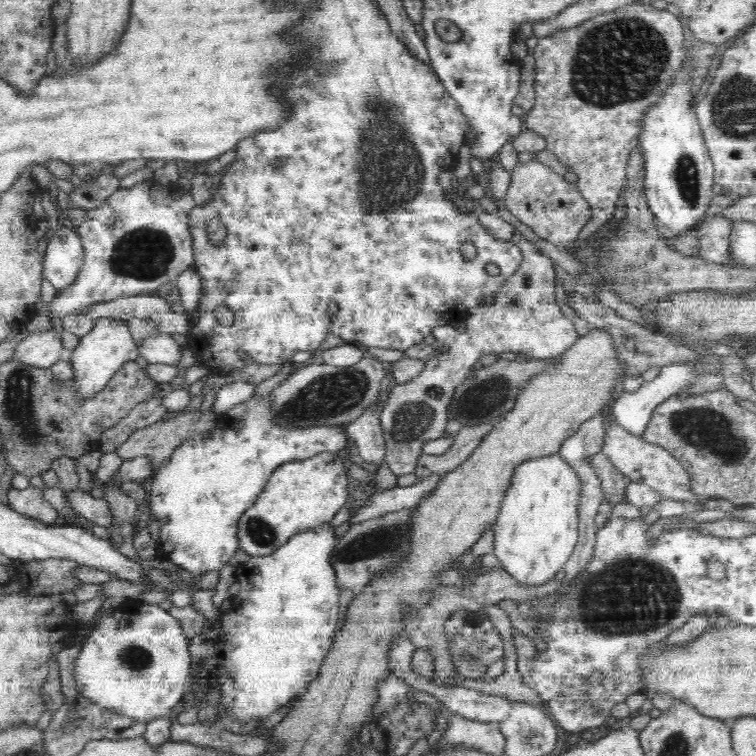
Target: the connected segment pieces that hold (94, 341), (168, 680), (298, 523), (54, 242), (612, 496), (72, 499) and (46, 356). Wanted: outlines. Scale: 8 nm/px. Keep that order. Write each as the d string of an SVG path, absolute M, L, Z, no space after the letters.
M122 317L95 319L92 330L80 339L78 346L71 352L70 366L74 369L77 394L84 400L100 393L125 362L137 359L139 359L137 344L133 341L125 319Z
M128 602L115 608L113 616L102 615L90 637L81 639L82 650L74 662L75 689L98 707L138 722L166 716L189 690L192 670L189 642L181 622L169 613L166 605Z
M320 453L301 461L290 461L281 464L269 476L266 486L258 494L254 504L238 520L236 535L238 535L240 549L250 557L270 556L274 550L284 546L299 531L310 530L311 527L316 527L322 522L330 522L340 512L340 508L351 499L348 494L347 469L346 457L340 453Z
M68 222L64 226L60 226L56 234L48 241L43 258L43 277L54 285L57 292L73 284L84 262L83 250L84 247L76 228L72 228Z
M602 452L594 454L589 461L600 477L604 499L608 499L614 506L621 502L622 498L626 496L626 486L631 482L631 478L620 473L614 463Z
M82 490L65 492L65 497L70 502L70 506L84 518L104 528L115 527L106 499L96 499Z
M52 328L50 331L29 334L21 340L11 360L23 362L28 366L48 368L60 361L60 351L63 348L60 333Z

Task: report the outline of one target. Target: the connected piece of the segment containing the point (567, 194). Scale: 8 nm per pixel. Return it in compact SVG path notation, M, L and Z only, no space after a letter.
M537 160L525 165L519 162L516 164L504 201L510 213L530 227L538 237L561 248L575 242L588 220L592 218L589 203L578 193L574 184L570 184L563 176L554 173Z

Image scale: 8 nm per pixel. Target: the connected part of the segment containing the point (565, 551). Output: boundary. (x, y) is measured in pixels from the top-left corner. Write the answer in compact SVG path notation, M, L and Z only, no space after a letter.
M558 454L524 461L517 466L492 529L494 531L493 553L502 568L514 577L522 588L526 585L532 585L534 588L544 586L544 582L562 570L573 553L578 538L578 506L580 506L578 494L580 494L578 475Z

